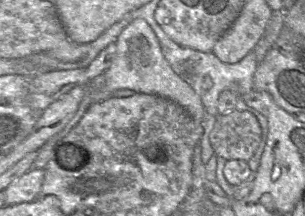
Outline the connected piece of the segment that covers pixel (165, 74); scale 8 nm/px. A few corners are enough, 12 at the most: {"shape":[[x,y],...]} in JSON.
{"shape":[[136,18],[103,75],[109,94],[158,95],[204,120],[201,97],[173,71]]}

